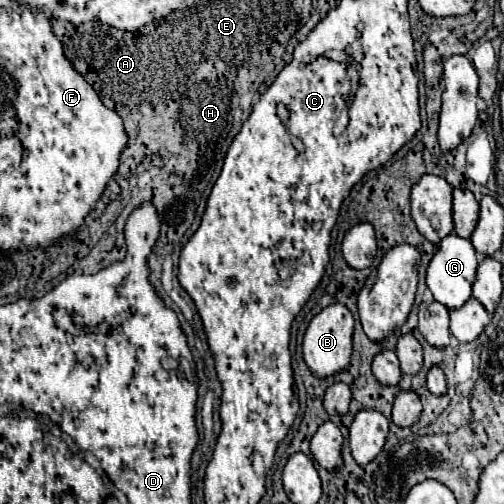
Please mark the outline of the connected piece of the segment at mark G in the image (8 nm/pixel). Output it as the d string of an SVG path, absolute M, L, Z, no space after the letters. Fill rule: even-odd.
M447 235L437 247L439 249L427 269L427 287L433 293L437 303L445 305L447 309L459 309L471 297L471 289L475 283L475 271L479 265L477 253L473 251L473 245L469 243L469 239L461 239L459 235Z

